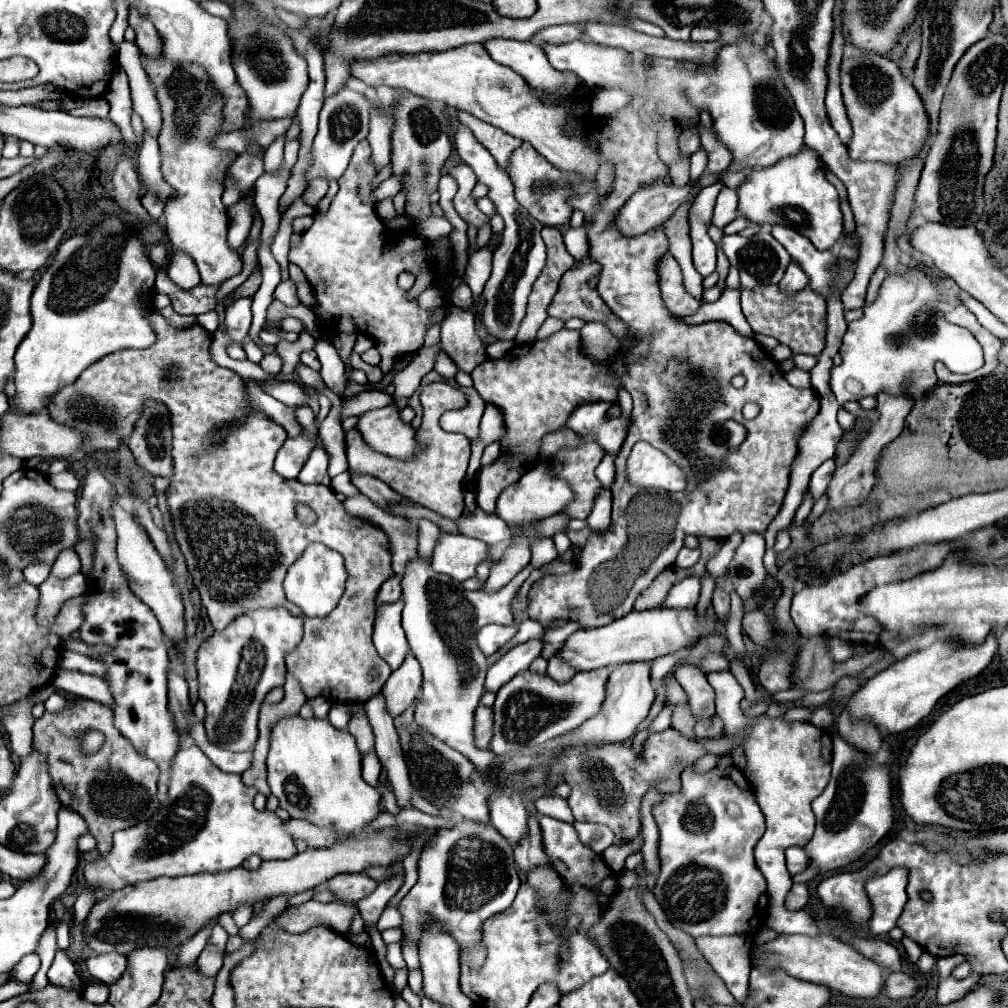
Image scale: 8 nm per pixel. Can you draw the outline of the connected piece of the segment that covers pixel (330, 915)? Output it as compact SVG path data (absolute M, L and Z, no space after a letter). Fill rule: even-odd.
M312 899L280 913L276 919L276 927L288 933L304 933L316 925L324 925L340 935L346 935L350 931L356 913L358 913L356 905L344 905L336 901L318 903Z

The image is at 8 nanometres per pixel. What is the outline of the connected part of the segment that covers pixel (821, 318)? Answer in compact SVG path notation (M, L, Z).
M766 285L758 289L742 289L741 309L754 333L776 337L780 343L788 345L792 353L820 355L826 341L826 301L812 289L802 289L798 293L782 293L778 285Z

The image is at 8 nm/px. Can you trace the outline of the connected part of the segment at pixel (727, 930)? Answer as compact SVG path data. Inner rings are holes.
M686 767L682 771L682 787L678 793L664 793L664 799L654 805L652 809L654 813L654 819L658 823L658 829L660 829L660 845L658 845L658 857L660 857L660 875L658 875L658 881L656 881L656 887L654 887L654 897L658 899L658 903L662 905L666 917L670 919L670 923L678 929L682 929L684 933L692 935L692 937L702 937L702 935L742 935L742 933L748 933L750 929L758 929L760 923L764 923L766 919L766 905L768 905L768 895L766 895L766 879L764 875L760 873L760 869L756 867L754 863L754 845L758 843L758 839L764 835L764 813L760 811L758 807L758 801L752 793L752 787L750 783L746 781L746 777L742 775L742 771L730 767L730 769L712 769L708 773L694 773L692 767Z

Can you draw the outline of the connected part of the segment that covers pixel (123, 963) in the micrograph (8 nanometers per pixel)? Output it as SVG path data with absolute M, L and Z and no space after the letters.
M106 953L86 959L86 969L92 975L92 979L102 981L106 985L112 985L120 975L126 971L128 959L120 953Z

